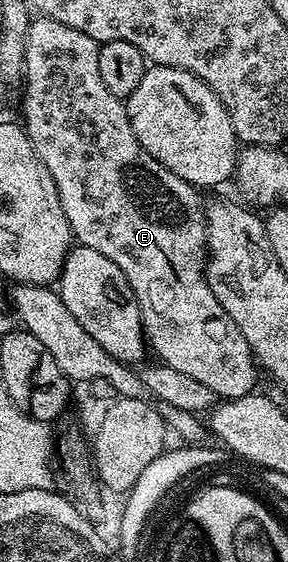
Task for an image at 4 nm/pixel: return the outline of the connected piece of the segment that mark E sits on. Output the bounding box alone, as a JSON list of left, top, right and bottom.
[21,16,256,400]

